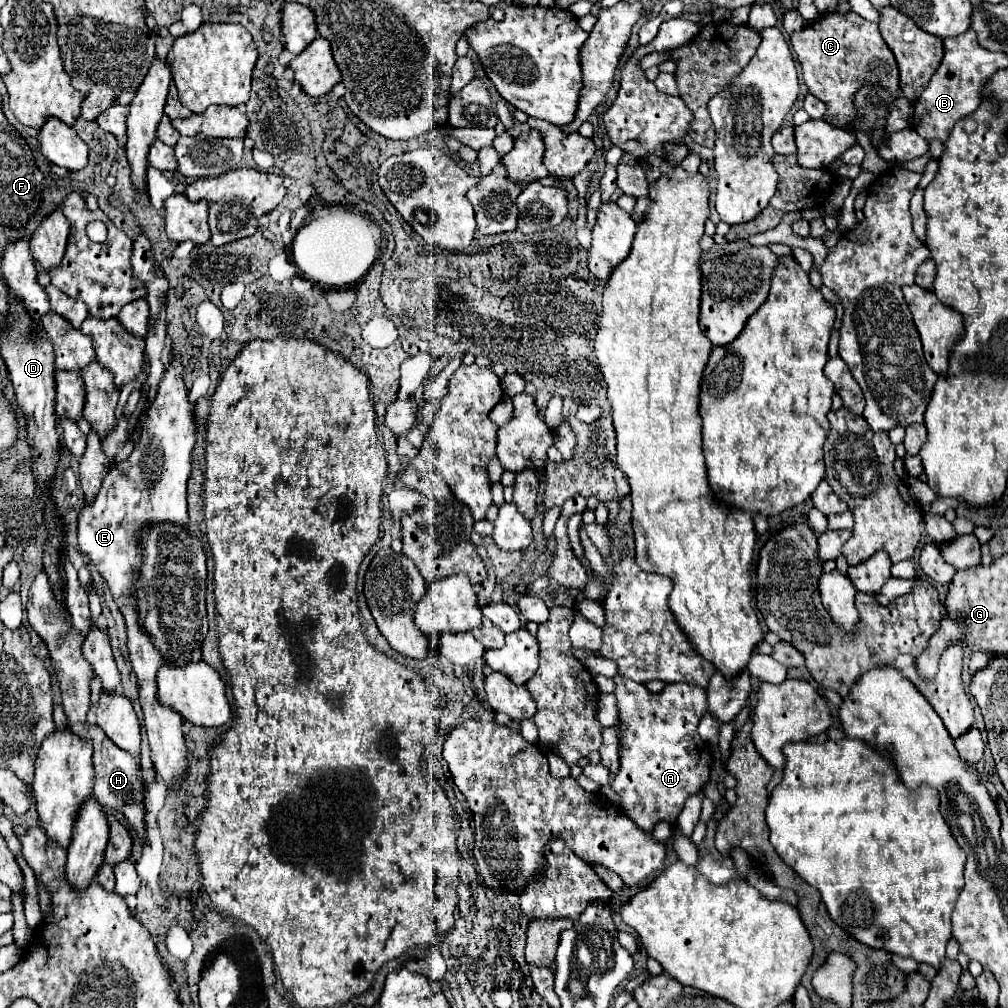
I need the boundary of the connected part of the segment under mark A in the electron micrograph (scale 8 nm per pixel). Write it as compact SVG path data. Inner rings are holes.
M620 675L615 676L614 682L617 709L619 709L619 733L621 733L619 739L621 767L611 781L611 789L619 797L625 815L631 821L635 821L635 825L641 831L651 833L659 821L675 825L685 799L699 793L709 781L709 769L713 763L711 749L697 733L697 723L707 709L707 695L703 695L701 687L687 683L665 685L661 693L651 693L644 684L635 683Z

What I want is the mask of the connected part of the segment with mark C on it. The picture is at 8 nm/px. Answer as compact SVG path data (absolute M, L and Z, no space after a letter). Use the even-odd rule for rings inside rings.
M829 11L819 15L813 25L791 33L791 45L801 61L803 81L809 87L809 93L819 101L825 99L827 111L823 121L849 129L857 117L855 113L855 93L863 83L877 83L889 93L899 91L899 69L895 55L883 41L877 23L865 21L857 13L849 11L845 15ZM825 79L825 81L823 81ZM825 87L825 97L823 97Z

